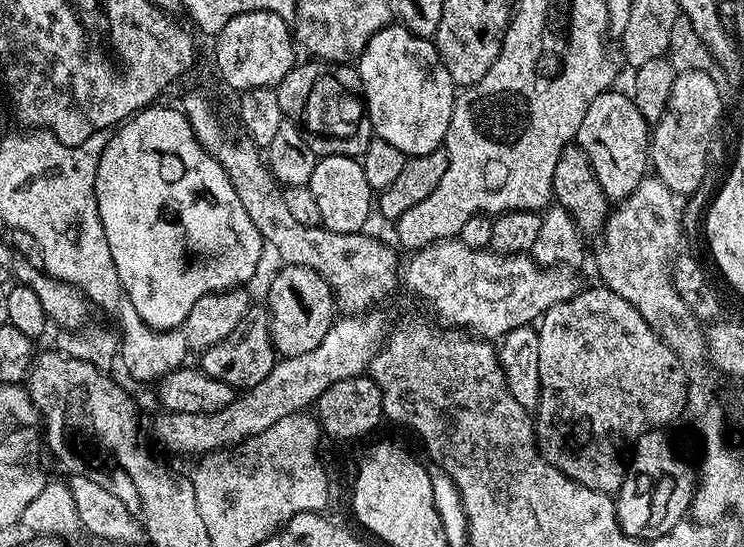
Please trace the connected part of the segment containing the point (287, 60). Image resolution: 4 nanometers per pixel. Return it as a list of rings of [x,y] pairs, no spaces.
[[[247,12],[238,14],[238,18],[230,18],[219,36],[215,37],[214,44],[216,68],[221,78],[236,88],[237,93],[251,88],[275,88],[298,60],[289,21],[273,12]]]

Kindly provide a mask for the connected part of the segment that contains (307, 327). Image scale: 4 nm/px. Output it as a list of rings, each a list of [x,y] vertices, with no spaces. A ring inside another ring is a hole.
[[[284,264],[276,272],[276,277],[268,284],[268,329],[272,347],[281,357],[310,354],[330,330],[337,319],[336,300],[332,297],[330,286],[314,270],[306,266]]]

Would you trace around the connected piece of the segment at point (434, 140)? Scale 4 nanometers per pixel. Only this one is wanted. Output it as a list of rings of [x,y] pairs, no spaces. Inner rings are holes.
[[[393,22],[370,38],[358,58],[358,71],[372,131],[379,139],[398,146],[407,157],[430,154],[430,150],[443,145],[458,88],[431,39],[416,36]]]

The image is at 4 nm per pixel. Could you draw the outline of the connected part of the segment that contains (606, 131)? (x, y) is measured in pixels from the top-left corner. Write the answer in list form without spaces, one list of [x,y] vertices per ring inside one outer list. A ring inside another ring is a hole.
[[[609,90],[598,94],[578,126],[575,143],[590,158],[590,166],[598,178],[598,186],[608,195],[609,201],[619,202],[630,194],[644,179],[650,168],[650,126],[638,114],[627,91]],[[645,171],[645,172],[644,172]]]

